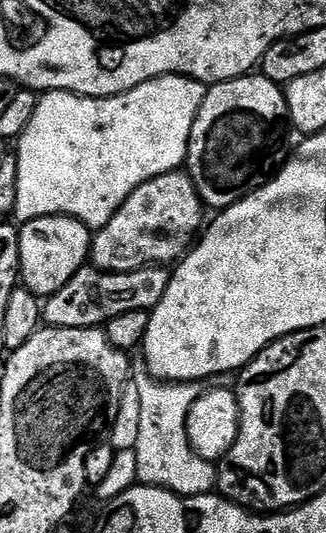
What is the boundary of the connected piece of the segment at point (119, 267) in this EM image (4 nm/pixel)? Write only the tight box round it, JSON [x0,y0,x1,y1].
[89,170,204,272]

